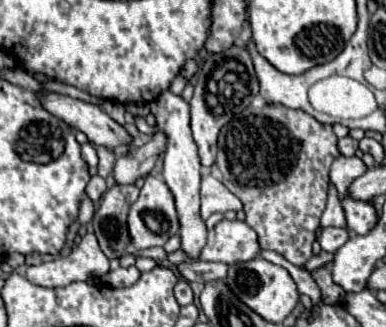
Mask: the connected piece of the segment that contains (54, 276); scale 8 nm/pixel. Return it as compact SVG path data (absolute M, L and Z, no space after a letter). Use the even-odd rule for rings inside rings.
M88 232L68 256L38 266L28 266L26 278L38 286L58 288L68 286L70 282L76 280L102 278L106 272L108 272L108 258L100 250L96 236Z

